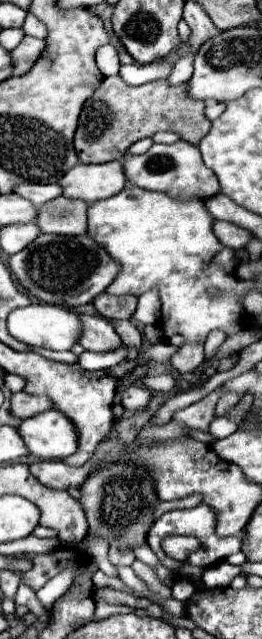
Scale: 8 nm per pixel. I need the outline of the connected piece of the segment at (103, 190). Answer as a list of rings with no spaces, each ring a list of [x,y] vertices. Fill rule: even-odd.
[[[109,161],[103,165],[79,163],[61,177],[59,185],[63,187],[65,197],[95,203],[123,191],[127,177],[123,177],[121,161]]]

